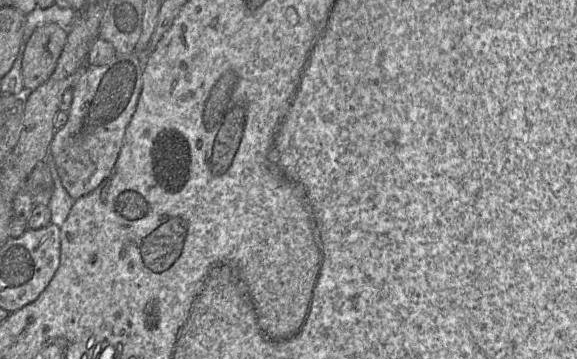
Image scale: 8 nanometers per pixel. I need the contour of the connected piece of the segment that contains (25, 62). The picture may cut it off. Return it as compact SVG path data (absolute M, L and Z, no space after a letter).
M55 23L35 29L22 56L22 80L28 92L42 85L53 73L67 40L69 28Z

